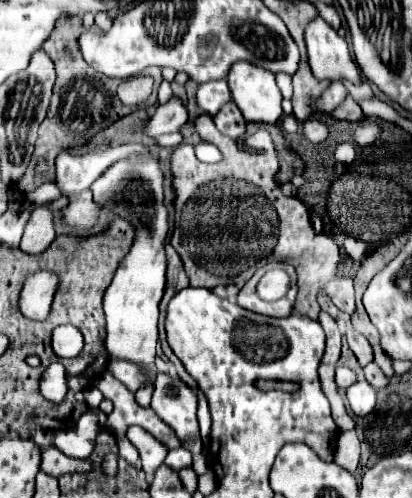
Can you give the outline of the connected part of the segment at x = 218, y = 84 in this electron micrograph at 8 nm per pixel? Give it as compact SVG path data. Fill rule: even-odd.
M226 79L200 85L196 99L198 99L198 105L203 112L214 116L224 103L230 101L230 89L228 89Z

